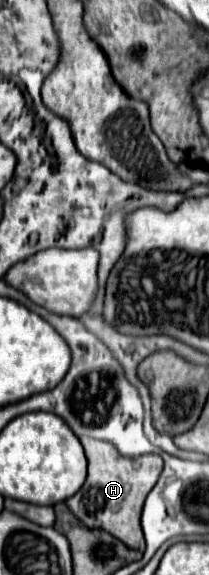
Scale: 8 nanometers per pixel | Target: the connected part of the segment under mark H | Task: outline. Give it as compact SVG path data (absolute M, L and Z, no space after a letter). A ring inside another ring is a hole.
M80 437L80 441L84 445L88 459L88 477L86 483L80 487L80 491L66 501L66 505L84 525L92 529L104 529L122 543L126 543L130 549L144 551L140 513L146 495L152 491L162 473L162 457L140 455L136 459L130 459L122 457L118 449L114 449L114 445L106 441L92 437Z

